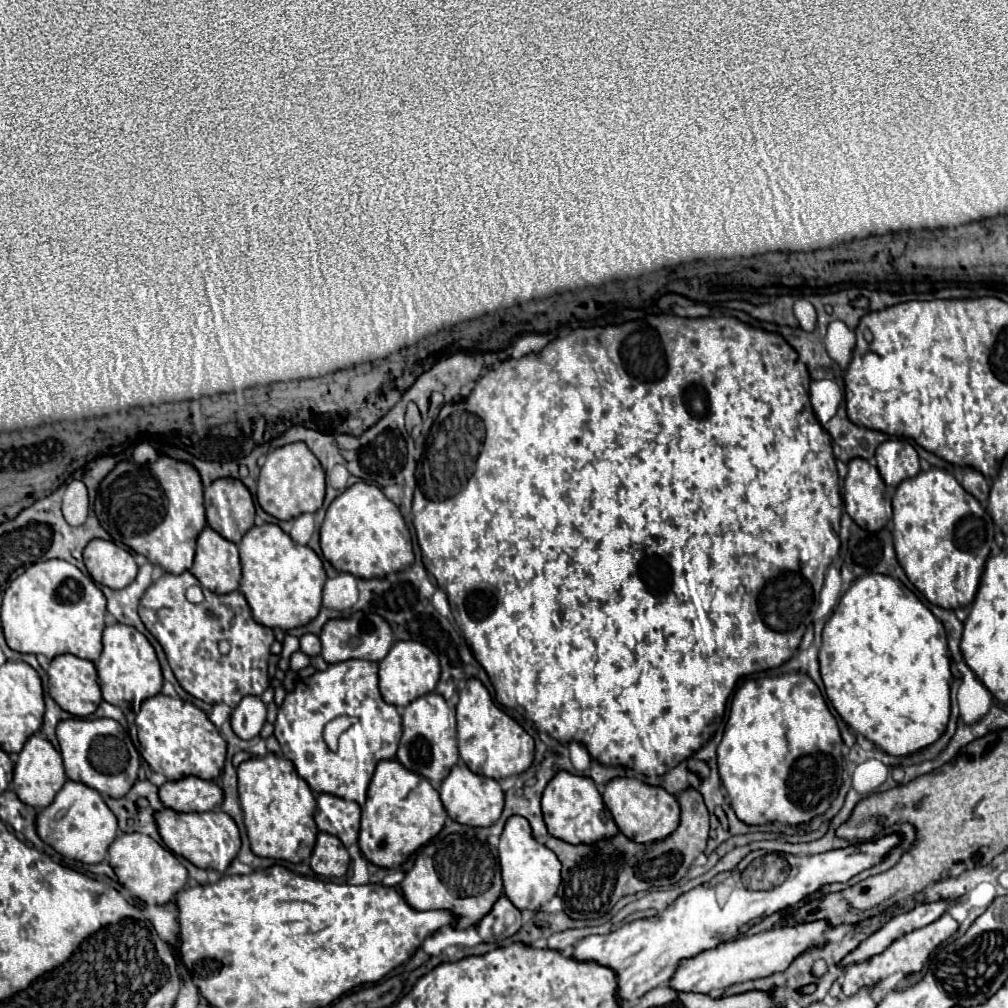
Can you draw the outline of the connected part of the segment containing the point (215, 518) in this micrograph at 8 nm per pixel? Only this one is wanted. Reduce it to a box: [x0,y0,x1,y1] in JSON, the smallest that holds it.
[205,478,255,542]

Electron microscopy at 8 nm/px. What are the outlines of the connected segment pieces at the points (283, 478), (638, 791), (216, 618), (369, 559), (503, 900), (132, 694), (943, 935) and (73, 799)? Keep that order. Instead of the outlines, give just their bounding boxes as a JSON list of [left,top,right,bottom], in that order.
[[257,442,325,520],[603,778,679,842],[139,570,275,708],[321,482,413,578],[479,892,521,944],[95,624,163,710],[843,914,959,996],[35,780,117,864]]

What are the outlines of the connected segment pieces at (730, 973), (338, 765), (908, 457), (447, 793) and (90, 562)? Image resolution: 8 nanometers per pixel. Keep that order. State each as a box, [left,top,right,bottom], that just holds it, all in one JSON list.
[[669,920,829,994],[275,658,401,806],[875,438,919,486],[439,762,505,826],[83,540,137,590]]

